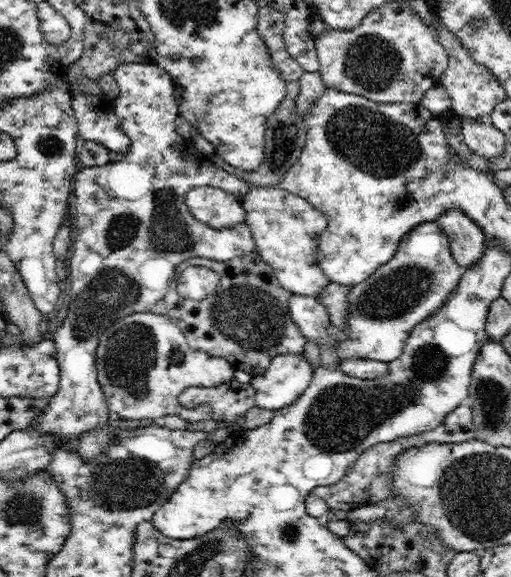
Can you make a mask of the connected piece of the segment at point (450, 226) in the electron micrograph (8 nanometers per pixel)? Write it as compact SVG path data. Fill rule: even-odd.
M458 208L446 210L436 221L450 244L451 254L462 270L474 265L482 257L485 248L483 230Z

